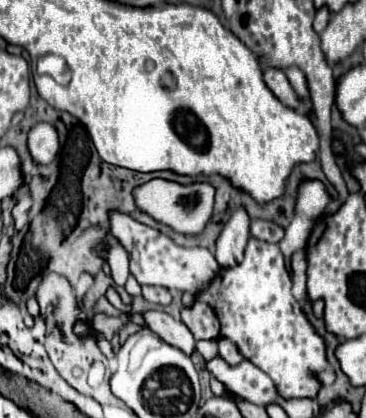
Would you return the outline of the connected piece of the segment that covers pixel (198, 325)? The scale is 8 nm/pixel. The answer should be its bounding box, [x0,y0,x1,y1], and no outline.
[182,238,328,400]

